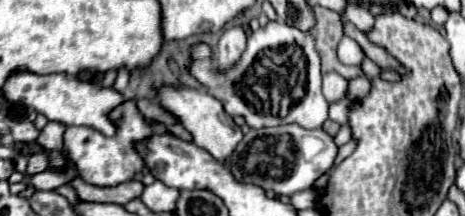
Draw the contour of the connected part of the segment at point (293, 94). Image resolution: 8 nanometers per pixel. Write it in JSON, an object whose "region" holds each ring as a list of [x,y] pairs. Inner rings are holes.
{"region":[[[268,23],[248,37],[242,59],[226,73],[216,71],[208,45],[192,49],[192,75],[224,103],[230,115],[242,115],[252,129],[298,123],[308,129],[328,119],[328,101],[320,89],[320,57],[314,49],[314,31],[302,33],[284,23]]]}

